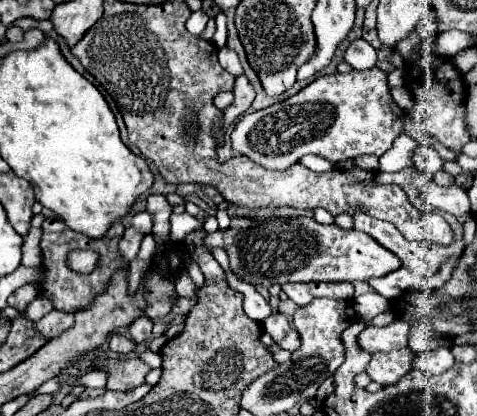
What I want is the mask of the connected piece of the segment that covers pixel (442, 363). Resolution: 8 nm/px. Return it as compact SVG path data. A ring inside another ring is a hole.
M439 347L435 351L427 351L427 353L417 353L415 355L415 367L425 371L425 373L433 373L433 375L439 375L439 373L445 373L451 365L453 365L453 353L449 347Z

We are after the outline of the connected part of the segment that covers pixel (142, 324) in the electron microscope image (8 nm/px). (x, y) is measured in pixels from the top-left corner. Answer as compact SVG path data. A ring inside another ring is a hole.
M137 317L131 325L129 325L129 333L133 337L133 341L141 343L141 341L147 341L149 335L151 335L151 329L153 329L153 321L149 317Z

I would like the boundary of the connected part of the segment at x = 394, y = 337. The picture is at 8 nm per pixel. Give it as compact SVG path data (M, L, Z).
M399 319L393 321L387 327L373 327L367 325L361 335L357 337L357 343L363 351L367 353L377 353L377 351L393 351L393 349L401 349L407 345L407 337L409 337L409 325L401 323Z

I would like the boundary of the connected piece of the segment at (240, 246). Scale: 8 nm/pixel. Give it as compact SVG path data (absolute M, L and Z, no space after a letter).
M231 217L231 225L227 229L217 229L215 233L207 233L203 239L203 247L213 251L215 247L225 249L229 255L229 269L251 285L271 287L275 283L305 283L305 281L367 281L371 277L387 275L401 267L401 261L381 247L371 235L365 235L357 229L341 229L335 223L323 225L313 217L271 217L271 219L255 219L255 217Z

